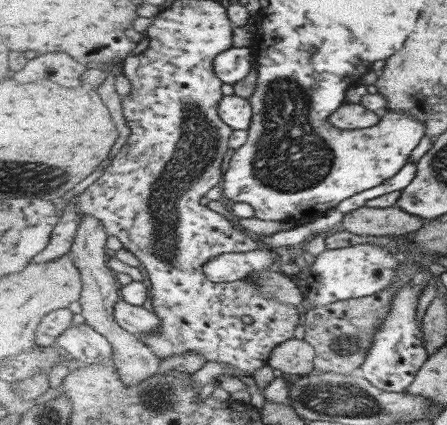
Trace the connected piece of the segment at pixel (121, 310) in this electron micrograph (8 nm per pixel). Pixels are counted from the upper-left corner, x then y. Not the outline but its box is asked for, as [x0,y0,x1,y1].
[115,299,162,337]

